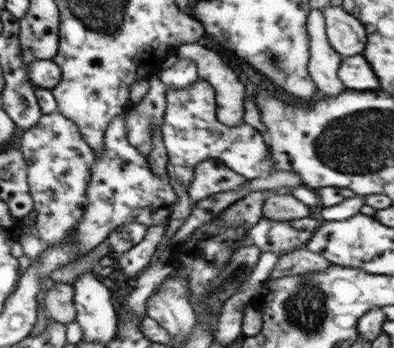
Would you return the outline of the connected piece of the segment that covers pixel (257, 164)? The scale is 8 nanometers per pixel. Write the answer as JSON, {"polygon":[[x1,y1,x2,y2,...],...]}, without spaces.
{"polygon":[[204,78,198,79,187,88,166,89,167,109,161,125,163,143,168,162,167,174,181,180,186,188,195,178,195,168,203,160,219,160,229,170,237,172,247,180,273,173,271,151,268,149,263,134,243,122,229,126,217,120,216,91]]}

